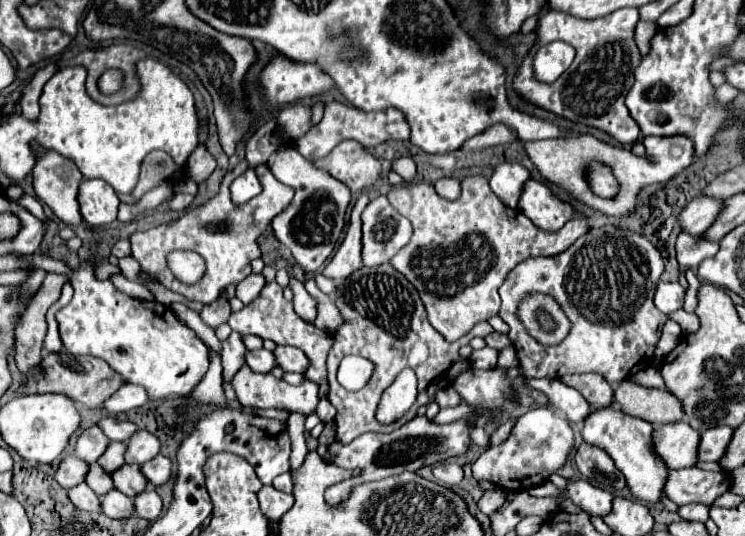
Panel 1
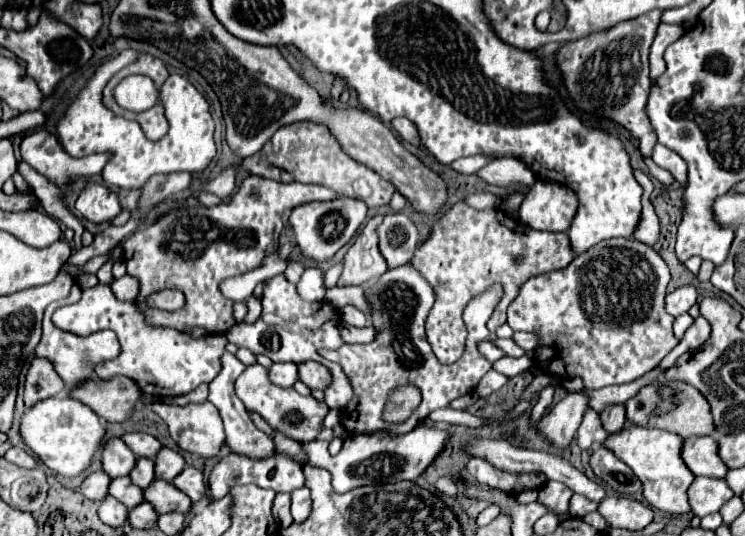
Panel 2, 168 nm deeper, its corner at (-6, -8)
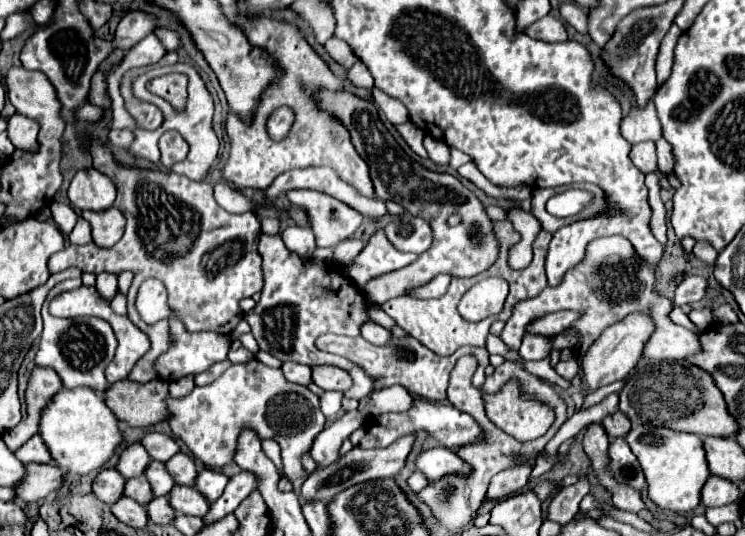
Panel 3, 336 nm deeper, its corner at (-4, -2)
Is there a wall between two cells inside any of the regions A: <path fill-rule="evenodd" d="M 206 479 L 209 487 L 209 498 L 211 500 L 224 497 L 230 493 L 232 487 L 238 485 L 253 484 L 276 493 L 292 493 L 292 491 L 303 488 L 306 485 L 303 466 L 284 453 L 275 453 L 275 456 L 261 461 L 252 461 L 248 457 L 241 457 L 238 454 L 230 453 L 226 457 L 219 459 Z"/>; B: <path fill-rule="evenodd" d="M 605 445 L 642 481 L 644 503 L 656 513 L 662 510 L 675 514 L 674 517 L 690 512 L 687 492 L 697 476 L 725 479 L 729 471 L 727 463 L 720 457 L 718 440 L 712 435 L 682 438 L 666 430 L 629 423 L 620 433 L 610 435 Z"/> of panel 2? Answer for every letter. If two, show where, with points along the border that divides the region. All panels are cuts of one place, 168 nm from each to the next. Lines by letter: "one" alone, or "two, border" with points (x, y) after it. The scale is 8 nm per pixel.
A: one
B: two, border (685, 438), (681, 457), (696, 476)

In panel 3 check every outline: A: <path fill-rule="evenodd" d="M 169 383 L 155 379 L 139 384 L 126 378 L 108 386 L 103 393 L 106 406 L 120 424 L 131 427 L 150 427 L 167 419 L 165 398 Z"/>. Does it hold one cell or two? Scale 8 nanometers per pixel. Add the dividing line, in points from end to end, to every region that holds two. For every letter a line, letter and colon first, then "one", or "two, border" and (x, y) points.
A: one

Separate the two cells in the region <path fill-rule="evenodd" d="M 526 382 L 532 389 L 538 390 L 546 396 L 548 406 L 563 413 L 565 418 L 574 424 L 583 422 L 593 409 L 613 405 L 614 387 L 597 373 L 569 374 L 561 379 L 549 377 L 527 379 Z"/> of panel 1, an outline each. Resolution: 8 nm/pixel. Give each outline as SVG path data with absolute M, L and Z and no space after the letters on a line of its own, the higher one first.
M569 374L561 381L578 390L592 410L613 405L614 387L600 374Z
M545 377L527 379L526 382L532 389L542 392L547 398L546 404L563 413L569 422L583 422L592 410L582 394L561 379Z

